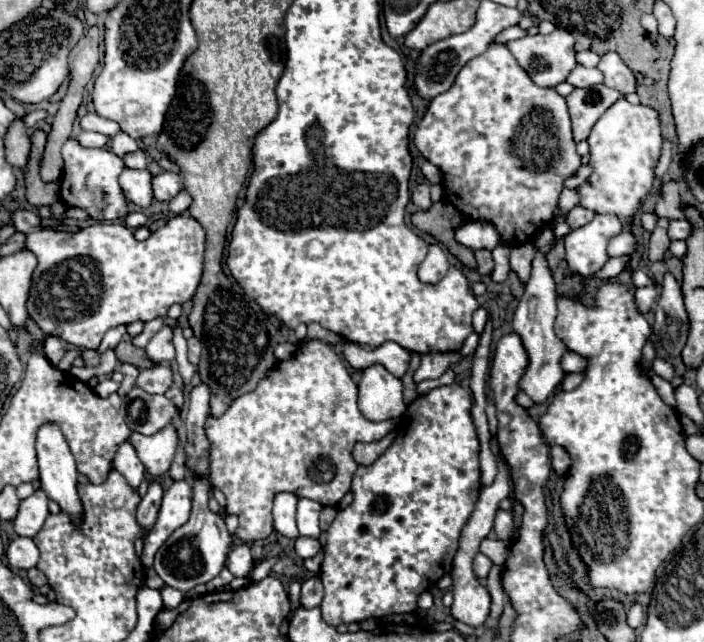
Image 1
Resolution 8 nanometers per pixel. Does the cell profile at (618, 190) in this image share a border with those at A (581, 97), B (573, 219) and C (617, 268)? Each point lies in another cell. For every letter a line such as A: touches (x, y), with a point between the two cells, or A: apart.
A: touches (602, 115)
B: touches (586, 208)
C: touches (617, 257)

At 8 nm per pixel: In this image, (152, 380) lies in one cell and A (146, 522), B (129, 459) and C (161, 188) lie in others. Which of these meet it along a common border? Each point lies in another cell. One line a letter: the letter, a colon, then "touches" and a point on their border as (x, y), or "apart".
A: apart
B: apart
C: apart

